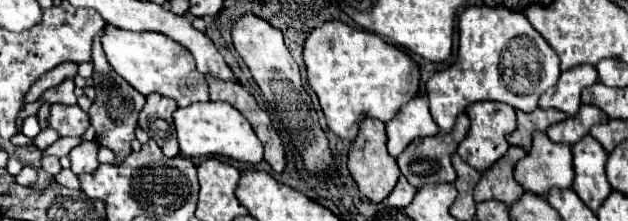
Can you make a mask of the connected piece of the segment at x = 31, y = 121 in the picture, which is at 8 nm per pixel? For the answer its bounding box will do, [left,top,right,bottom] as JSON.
[23,116,41,138]

